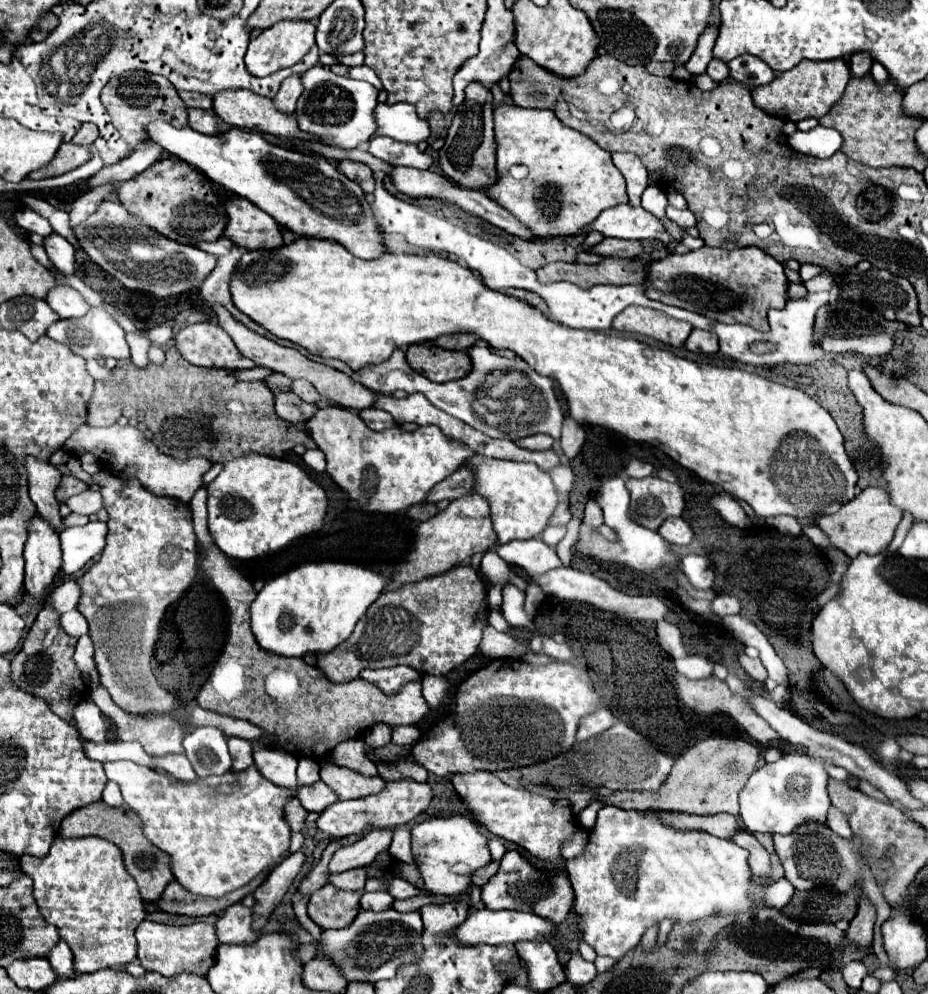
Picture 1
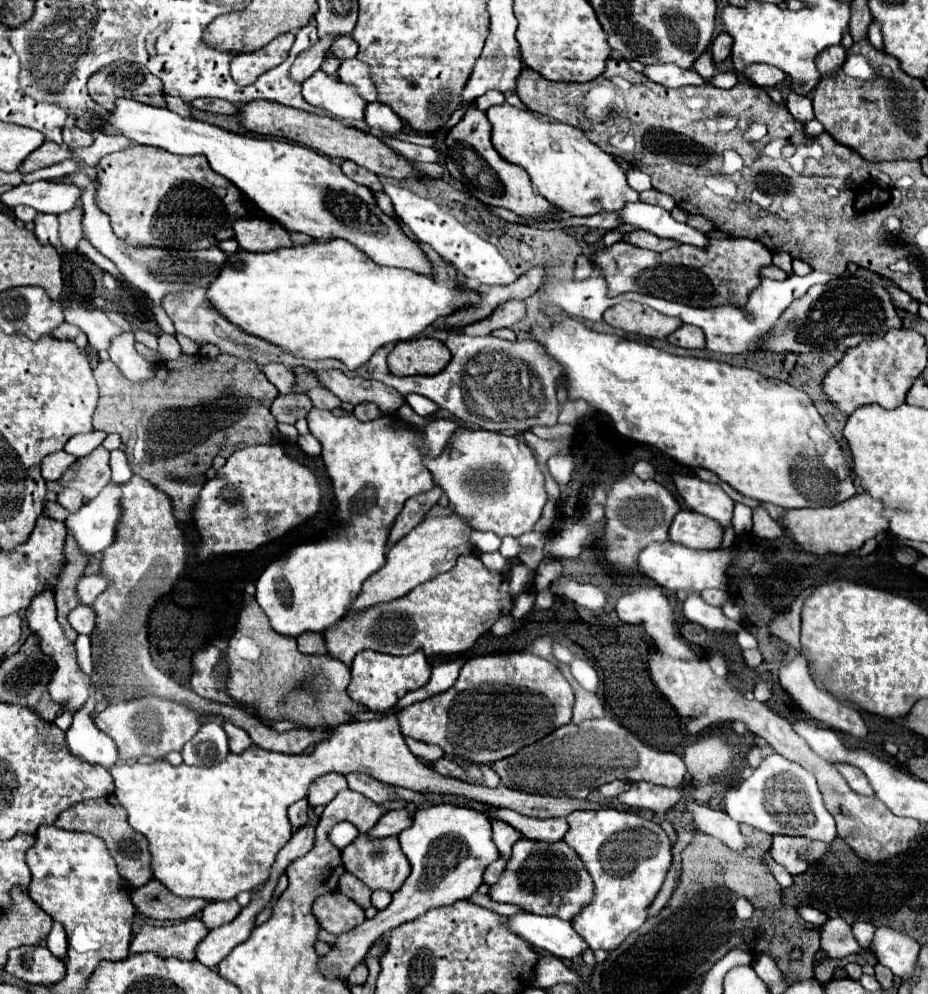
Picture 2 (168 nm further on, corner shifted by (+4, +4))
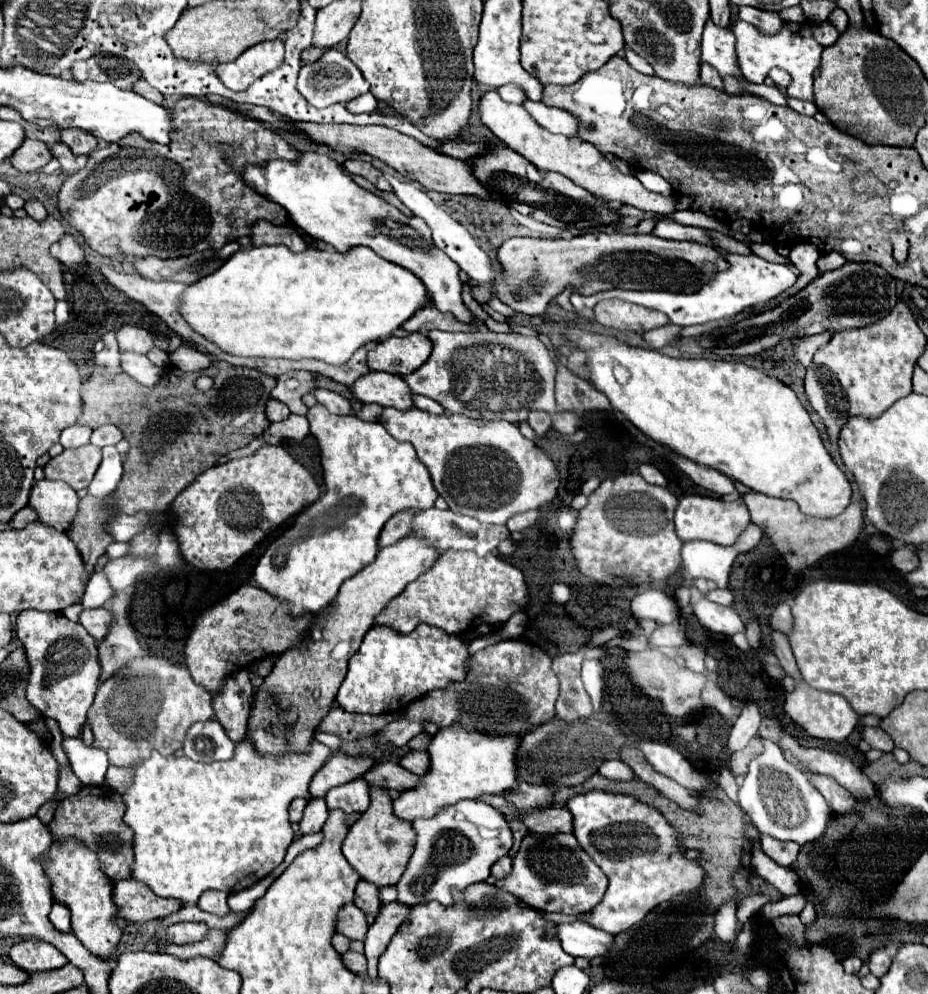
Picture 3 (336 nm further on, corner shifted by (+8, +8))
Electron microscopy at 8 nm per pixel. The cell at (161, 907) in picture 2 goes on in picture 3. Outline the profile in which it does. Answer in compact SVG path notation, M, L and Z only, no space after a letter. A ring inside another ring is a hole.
M136 879L116 881L112 889L112 901L118 907L116 917L132 923L146 923L150 919L160 919L182 907L180 901L168 901L156 897L146 885L138 885Z

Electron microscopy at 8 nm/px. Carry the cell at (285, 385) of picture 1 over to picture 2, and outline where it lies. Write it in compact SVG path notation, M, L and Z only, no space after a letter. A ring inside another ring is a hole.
M294 367L292 373L294 373L294 377L296 377L296 383L294 383L294 387L292 387L294 393L304 393L304 391L308 391L308 389L312 389L312 387L320 387L320 383L318 383L316 377L312 375L312 371L308 371L306 367Z

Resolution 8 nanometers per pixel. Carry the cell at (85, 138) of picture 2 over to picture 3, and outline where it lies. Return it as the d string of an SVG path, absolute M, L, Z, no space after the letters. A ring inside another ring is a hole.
M74 129L62 131L60 137L62 137L62 143L66 143L66 145L72 149L74 155L86 155L86 153L90 153L92 149L96 149L96 145L98 145L98 139L96 139L96 137L92 137L92 135L88 135L88 133L74 131Z

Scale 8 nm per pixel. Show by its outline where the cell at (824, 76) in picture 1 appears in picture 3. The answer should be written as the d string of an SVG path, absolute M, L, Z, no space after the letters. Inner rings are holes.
M830 21L812 23L812 35L820 45L834 45L836 39L840 37L840 33L836 31L836 27Z

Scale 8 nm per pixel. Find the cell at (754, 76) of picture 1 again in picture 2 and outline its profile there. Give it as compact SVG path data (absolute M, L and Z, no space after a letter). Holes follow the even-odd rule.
M750 63L750 65L746 65L742 77L746 81L750 81L752 85L758 85L758 87L764 87L764 89L774 87L778 83L784 83L784 79L786 79L784 71L780 71L780 69L772 67L772 65L766 65L766 63Z

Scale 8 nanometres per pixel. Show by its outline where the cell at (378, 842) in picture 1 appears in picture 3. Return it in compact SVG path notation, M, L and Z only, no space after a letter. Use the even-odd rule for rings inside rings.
M454 723L440 729L430 745L430 767L420 777L414 789L404 791L392 805L400 819L414 821L418 817L434 817L442 807L454 805L460 799L476 799L480 795L502 795L518 783L516 771L516 751L522 737L518 735L486 735L476 731L466 731L462 725Z

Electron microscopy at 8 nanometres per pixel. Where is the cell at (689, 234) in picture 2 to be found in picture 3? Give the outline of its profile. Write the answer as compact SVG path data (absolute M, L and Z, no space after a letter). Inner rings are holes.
M710 231L710 233L712 233L712 237L716 237L716 241L720 241L722 251L726 251L726 253L752 253L746 243L740 243L736 239L722 235L722 233L716 233L716 231Z

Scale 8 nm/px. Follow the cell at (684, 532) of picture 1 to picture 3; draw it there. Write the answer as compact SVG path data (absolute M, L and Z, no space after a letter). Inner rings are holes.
M688 495L680 501L676 509L676 533L682 541L688 539L704 539L716 545L734 545L742 531L750 525L750 513L744 501L722 501L718 497L704 497L704 495Z

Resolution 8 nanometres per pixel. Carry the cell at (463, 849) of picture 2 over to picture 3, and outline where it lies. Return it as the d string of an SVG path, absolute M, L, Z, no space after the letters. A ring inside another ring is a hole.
M464 799L442 809L432 819L412 821L418 837L410 857L408 869L398 881L398 901L406 905L420 905L426 901L440 901L452 905L452 889L464 891L468 885L486 881L490 867L512 847L512 829L506 817L484 801Z

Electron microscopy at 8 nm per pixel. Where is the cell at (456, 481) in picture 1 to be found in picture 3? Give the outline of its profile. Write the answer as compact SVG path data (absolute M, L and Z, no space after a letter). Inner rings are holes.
M402 511L400 515L394 515L392 519L388 519L388 523L384 525L384 529L378 537L378 545L388 547L388 545L400 541L402 537L406 537L408 535L408 521L412 521L412 511Z

